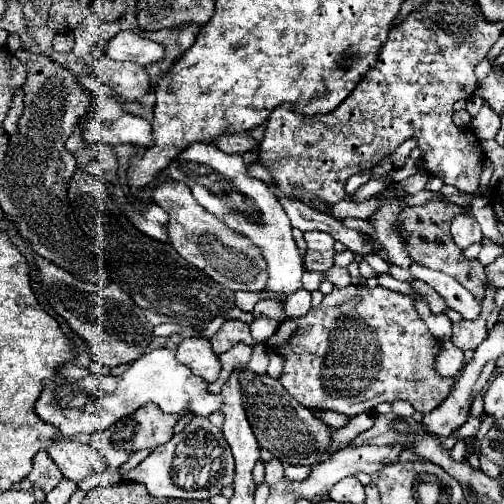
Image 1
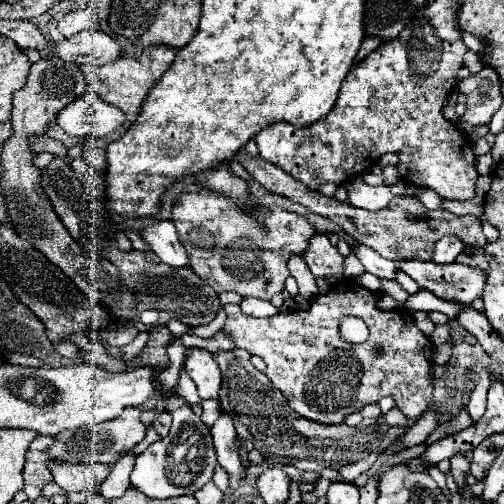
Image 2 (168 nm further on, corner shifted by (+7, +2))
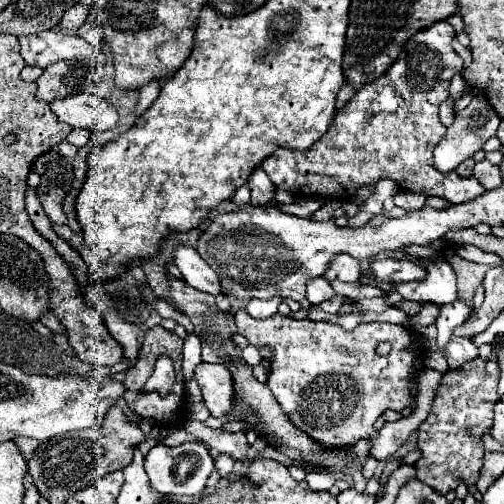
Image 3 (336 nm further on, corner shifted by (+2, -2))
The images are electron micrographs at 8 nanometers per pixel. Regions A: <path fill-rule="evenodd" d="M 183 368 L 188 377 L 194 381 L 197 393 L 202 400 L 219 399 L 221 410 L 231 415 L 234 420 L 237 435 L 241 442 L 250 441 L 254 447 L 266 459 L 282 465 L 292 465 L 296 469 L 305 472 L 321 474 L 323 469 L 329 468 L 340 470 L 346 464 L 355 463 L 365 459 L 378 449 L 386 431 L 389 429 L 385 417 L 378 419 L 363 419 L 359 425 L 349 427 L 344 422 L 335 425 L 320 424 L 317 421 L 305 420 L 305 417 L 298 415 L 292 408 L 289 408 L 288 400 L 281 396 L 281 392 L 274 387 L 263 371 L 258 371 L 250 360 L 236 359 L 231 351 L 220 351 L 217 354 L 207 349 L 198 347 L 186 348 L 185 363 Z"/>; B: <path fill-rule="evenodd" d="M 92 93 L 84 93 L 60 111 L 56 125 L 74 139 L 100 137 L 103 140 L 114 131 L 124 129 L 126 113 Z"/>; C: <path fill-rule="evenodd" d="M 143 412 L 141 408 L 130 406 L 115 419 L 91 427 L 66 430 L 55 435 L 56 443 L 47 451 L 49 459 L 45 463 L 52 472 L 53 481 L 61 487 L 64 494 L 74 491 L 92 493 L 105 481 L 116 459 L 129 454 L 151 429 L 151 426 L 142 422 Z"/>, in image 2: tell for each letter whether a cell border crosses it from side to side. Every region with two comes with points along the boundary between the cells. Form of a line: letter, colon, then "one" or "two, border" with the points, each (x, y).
A: two, border (216, 355), (214, 357), (220, 371), (218, 398)
B: one
C: two, border (49, 458), (77, 462), (96, 461), (111, 465)

